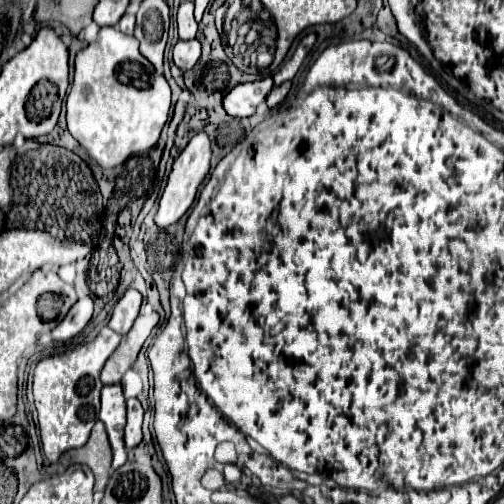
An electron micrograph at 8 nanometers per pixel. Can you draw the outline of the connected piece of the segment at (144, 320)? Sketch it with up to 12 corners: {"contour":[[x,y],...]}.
{"contour":[[158,313],[140,315],[114,355],[100,381],[120,383],[134,365],[138,351],[158,323]]}

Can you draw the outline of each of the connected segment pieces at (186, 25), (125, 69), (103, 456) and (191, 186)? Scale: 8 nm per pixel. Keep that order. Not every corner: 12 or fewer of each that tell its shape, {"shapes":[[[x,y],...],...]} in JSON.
{"shapes":[[[186,1],[178,9],[178,37],[194,39],[198,23],[194,3]],[[116,27],[78,51],[68,131],[112,169],[158,143],[170,85]],[[96,421],[88,443],[70,449],[70,463],[82,463],[106,487],[112,463],[104,425]],[[192,137],[172,165],[156,225],[188,211],[210,171],[210,139]]]}

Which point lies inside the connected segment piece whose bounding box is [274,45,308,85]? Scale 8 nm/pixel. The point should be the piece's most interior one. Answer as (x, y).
(288, 70)

